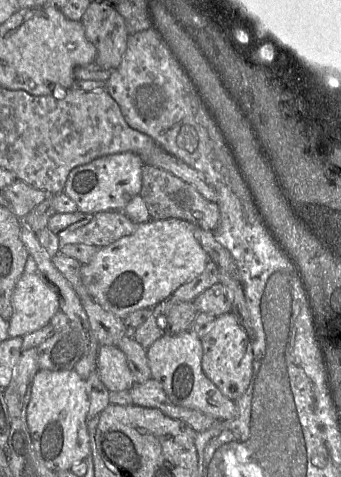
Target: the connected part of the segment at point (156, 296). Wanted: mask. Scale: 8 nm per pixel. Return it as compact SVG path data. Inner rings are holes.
M150 219L139 224L131 235L98 248L90 262L80 268L89 295L123 320L136 310L168 299L181 285L203 273L211 261L196 236L196 228L200 227L180 219Z

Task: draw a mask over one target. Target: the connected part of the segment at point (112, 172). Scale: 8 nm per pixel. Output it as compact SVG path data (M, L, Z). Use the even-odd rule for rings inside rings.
M133 152L99 157L88 164L73 168L63 193L76 203L82 213L123 211L131 199L140 194L144 164L144 160Z

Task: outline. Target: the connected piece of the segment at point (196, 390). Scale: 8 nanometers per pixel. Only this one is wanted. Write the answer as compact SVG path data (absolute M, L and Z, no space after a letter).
M192 330L167 334L146 349L151 377L158 381L176 405L201 411L216 419L230 420L238 414L236 402L222 394L202 370L202 340Z

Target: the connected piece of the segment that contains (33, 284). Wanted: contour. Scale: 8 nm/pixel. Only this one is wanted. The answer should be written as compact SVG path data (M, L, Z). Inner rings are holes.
M23 273L12 294L9 338L23 337L50 325L59 310L58 295L45 280L38 273Z

